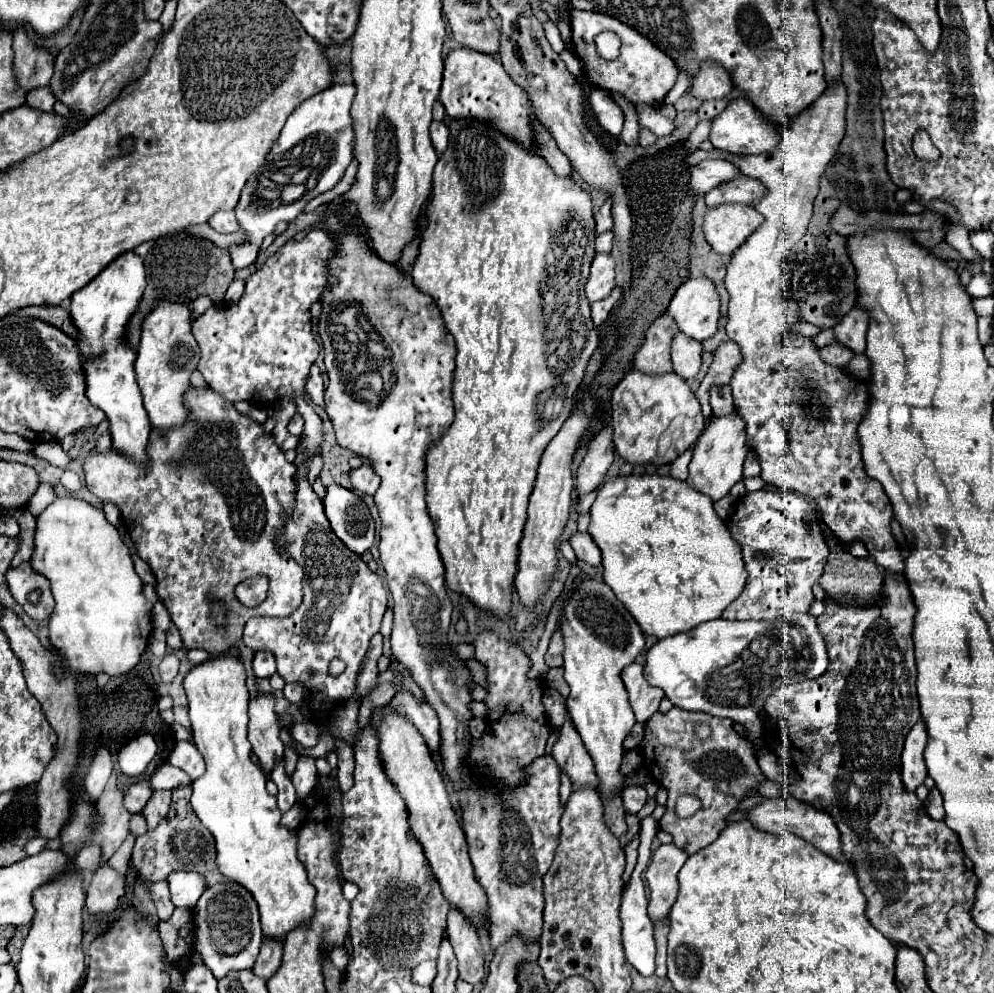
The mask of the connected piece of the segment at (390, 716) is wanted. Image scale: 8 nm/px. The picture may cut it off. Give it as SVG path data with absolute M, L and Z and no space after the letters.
M393 703L383 705L381 711L383 711L383 721L377 727L379 759L389 781L393 781L397 793L401 793L405 801L409 813L409 827L417 837L417 841L421 843L435 877L441 883L445 899L451 905L457 905L465 913L465 917L469 917L471 923L487 931L487 917L485 917L487 897L481 885L475 881L471 859L467 853L465 833L459 827L457 815L445 791L445 783L431 759L427 743L415 729L415 725L409 725L409 721L405 721L405 717L401 717L397 709L393 709Z

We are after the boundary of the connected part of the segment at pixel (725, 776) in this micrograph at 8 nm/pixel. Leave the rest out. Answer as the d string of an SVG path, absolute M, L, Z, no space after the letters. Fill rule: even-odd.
M673 707L665 715L655 713L645 723L645 735L639 747L643 751L645 765L669 795L665 805L667 811L659 821L659 829L671 833L673 845L689 855L713 843L721 829L727 825L727 817L737 809L739 801L745 799L751 789L759 789L759 783L765 781L751 743L733 729L733 721L719 719L709 713L689 713L677 707ZM699 721L707 721L713 729L707 741L699 739L693 731L695 723ZM685 793L697 795L703 807L693 817L679 819L675 815L675 801Z

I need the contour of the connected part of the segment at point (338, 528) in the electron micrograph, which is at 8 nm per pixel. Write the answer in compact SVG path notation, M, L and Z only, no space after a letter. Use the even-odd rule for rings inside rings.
M329 485L323 507L333 533L353 553L361 555L373 545L375 523L359 495L341 485Z

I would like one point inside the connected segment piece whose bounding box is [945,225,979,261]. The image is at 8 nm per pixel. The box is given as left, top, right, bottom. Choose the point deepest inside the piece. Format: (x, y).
(957, 236)

